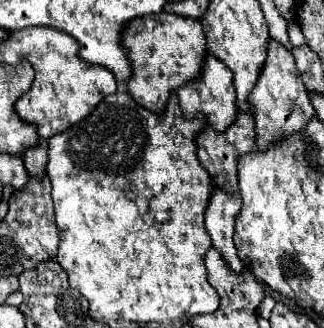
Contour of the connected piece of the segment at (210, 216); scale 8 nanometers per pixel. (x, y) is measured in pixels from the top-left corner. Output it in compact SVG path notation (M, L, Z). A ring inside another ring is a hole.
M215 183L213 195L205 211L205 227L211 235L213 247L221 251L221 255L233 267L233 271L243 271L245 267L237 257L233 245L233 217L237 215L237 209L241 209L241 197L237 193L227 193Z

